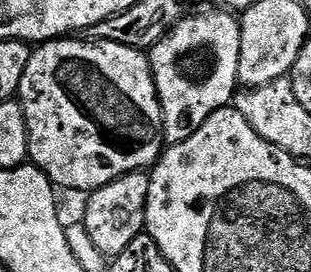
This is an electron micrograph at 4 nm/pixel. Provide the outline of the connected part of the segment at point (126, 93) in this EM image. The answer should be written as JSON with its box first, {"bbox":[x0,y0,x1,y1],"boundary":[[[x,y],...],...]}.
{"bbox":[19,39,166,195],"boundary":[[[58,39],[44,42],[40,47],[32,50],[27,67],[23,71],[23,79],[19,90],[19,100],[25,118],[27,119],[27,131],[29,132],[29,161],[42,169],[49,176],[54,186],[62,190],[73,188],[78,189],[82,195],[89,195],[92,191],[103,188],[113,180],[119,179],[128,173],[139,173],[148,170],[161,160],[166,148],[165,139],[165,117],[161,113],[161,100],[155,87],[153,78],[153,67],[149,58],[142,50],[135,47],[127,47],[123,43],[114,41],[94,41],[92,39]]]}

